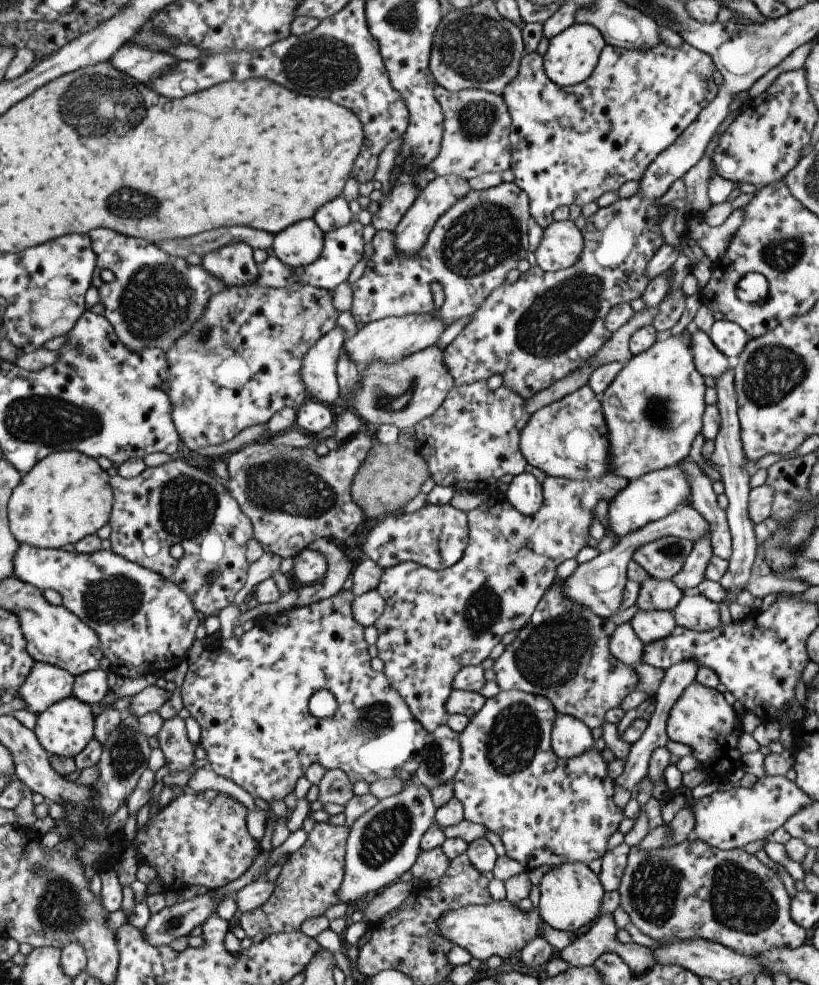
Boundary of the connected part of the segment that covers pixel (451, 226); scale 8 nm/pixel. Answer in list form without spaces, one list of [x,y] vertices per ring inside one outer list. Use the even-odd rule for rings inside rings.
[[[513,181],[511,182],[501,182],[494,187],[489,187],[486,189],[473,191],[470,190],[464,197],[461,197],[453,206],[450,206],[439,218],[437,218],[436,223],[433,224],[429,234],[427,235],[426,241],[421,245],[419,251],[416,254],[412,254],[406,257],[401,257],[400,259],[396,255],[396,248],[394,247],[394,234],[387,231],[375,231],[372,238],[372,252],[366,262],[366,267],[364,268],[363,274],[355,282],[351,283],[352,288],[352,301],[349,305],[348,311],[353,317],[354,322],[361,322],[362,325],[365,323],[370,323],[371,321],[376,321],[377,319],[382,319],[385,317],[400,317],[403,315],[431,315],[437,316],[444,324],[445,328],[455,322],[457,318],[467,318],[471,316],[477,307],[487,298],[487,295],[494,289],[497,288],[503,280],[505,280],[505,274],[511,268],[516,268],[517,262],[523,259],[525,253],[527,252],[527,225],[526,220],[530,217],[528,211],[528,196],[523,192]],[[431,282],[438,282],[442,286],[444,292],[444,301],[442,306],[438,310],[433,309],[431,290]]]

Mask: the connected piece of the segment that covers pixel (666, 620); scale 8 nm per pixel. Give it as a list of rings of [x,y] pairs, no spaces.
[[[637,609],[629,623],[643,644],[667,636],[676,625],[672,611],[666,610],[644,611]]]

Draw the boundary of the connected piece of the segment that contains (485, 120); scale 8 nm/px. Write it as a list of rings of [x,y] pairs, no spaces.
[[[437,84],[433,94],[443,117],[439,152],[422,169],[416,166],[414,159],[408,159],[400,167],[400,171],[412,176],[418,190],[443,175],[457,175],[468,180],[485,172],[501,173],[510,168],[510,116],[502,97],[483,89],[449,92]]]

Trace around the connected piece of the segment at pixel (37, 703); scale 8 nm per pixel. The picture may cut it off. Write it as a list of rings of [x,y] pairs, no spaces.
[[[35,661],[15,695],[34,715],[72,695],[73,677],[63,669]]]

